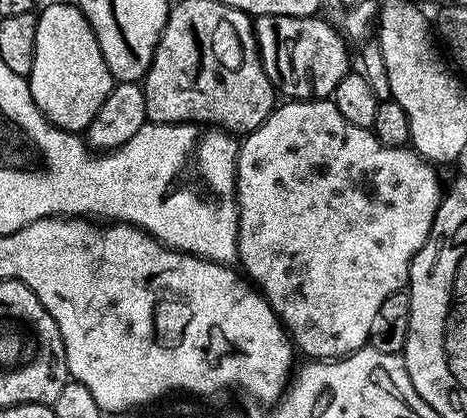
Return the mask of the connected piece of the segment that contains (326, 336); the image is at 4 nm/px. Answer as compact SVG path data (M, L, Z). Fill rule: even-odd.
M294 99L284 100L282 103L276 104L275 110L267 116L265 123L261 123L261 127L257 127L252 133L246 134L242 138L239 146L239 158L237 159L237 167L235 168L235 199L239 202L239 238L237 239L237 247L239 255L238 264L241 266L242 272L257 286L260 293L267 298L268 303L273 307L275 314L279 316L283 322L284 329L287 330L292 342L297 346L300 354L304 353L307 359L338 359L340 357L348 357L351 353L356 353L358 349L364 348L369 339L369 327L373 323L377 310L380 309L381 303L385 303L385 299L389 299L389 295L400 292L408 284L411 276L411 261L417 255L417 251L421 251L421 247L425 247L425 243L429 239L429 231L433 227L433 219L437 215L437 207L442 199L445 189L441 184L439 186L440 170L436 168L432 162L426 161L420 153L415 152L410 147L398 149L397 147L385 147L375 138L374 132L370 129L362 129L353 123L349 123L349 119L345 119L345 115L341 115L341 111L337 111L334 100L316 99L313 101L296 101Z

